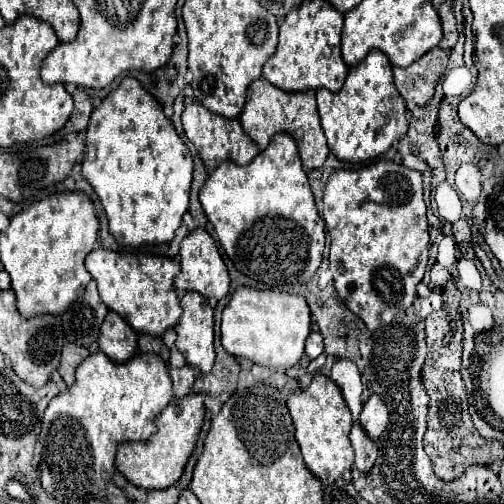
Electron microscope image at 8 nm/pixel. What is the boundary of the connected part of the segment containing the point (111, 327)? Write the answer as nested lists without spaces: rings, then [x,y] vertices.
[[[113,311],[107,313],[101,335],[97,339],[101,351],[115,363],[125,363],[137,353],[137,337],[125,319],[119,319]]]

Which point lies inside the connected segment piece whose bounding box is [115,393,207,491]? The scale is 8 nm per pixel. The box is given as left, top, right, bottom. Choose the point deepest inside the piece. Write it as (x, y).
(156, 463)

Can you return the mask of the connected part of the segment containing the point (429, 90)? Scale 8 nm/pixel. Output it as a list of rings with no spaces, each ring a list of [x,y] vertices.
[[[435,47],[429,53],[425,53],[421,59],[417,59],[407,69],[395,67],[395,87],[401,93],[401,97],[415,105],[427,105],[429,99],[435,93],[435,87],[439,79],[443,77],[447,69],[449,57],[443,49]]]

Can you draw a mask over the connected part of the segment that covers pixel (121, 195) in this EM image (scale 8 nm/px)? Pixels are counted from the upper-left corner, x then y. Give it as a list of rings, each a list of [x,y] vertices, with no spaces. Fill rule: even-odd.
[[[125,77],[121,85],[109,93],[91,113],[85,139],[85,157],[81,165],[83,177],[89,181],[105,209],[109,219],[109,233],[121,247],[161,245],[173,239],[177,227],[181,225],[181,217],[189,209],[193,159],[171,121],[163,115],[163,107],[151,93],[141,87],[137,79]]]

